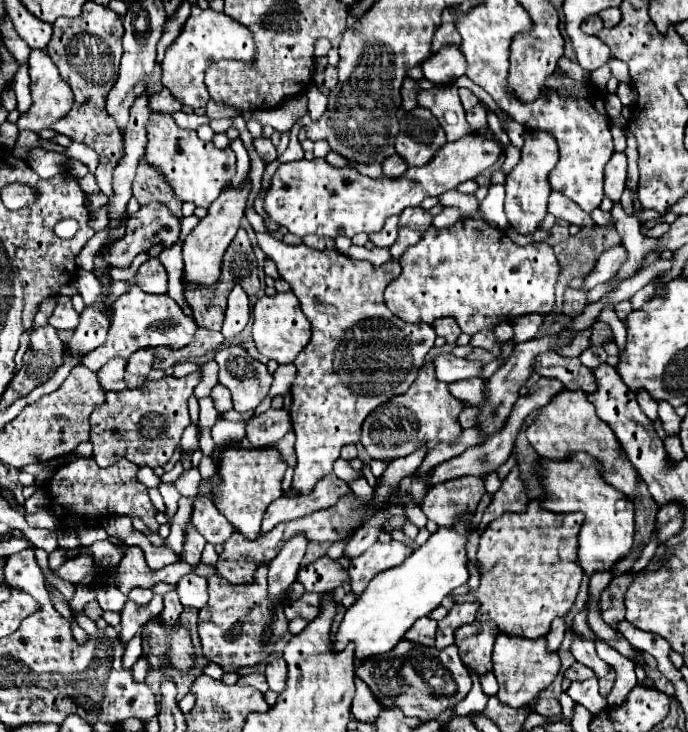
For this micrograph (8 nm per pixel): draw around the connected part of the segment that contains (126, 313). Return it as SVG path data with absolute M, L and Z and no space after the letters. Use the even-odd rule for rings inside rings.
M133 286L131 290L127 290L125 294L121 294L115 304L111 304L113 308L113 322L111 322L111 330L107 334L107 342L99 348L95 348L91 354L87 354L81 364L87 366L91 372L97 372L109 358L129 358L133 352L141 350L141 348L157 348L157 346L169 346L169 348L183 348L187 346L197 330L195 320L191 320L187 314L183 314L183 310L179 308L179 304L175 300L171 300L167 294L155 296L155 294L147 294L143 290L139 290L139 286Z

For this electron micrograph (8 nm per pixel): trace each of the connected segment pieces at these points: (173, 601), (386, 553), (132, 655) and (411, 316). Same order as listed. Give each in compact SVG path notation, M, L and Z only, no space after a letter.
M173 590L173 592L167 592L167 594L163 596L163 602L165 602L165 608L163 608L159 620L161 620L161 622L167 622L169 626L175 626L177 620L179 620L179 614L183 612L183 606L181 606L181 602L179 602L177 592L175 592L175 590Z
M375 542L369 550L365 550L361 556L349 562L347 572L351 578L351 592L359 596L367 588L371 578L375 578L383 570L399 566L407 556L409 550L401 542L389 542L389 544Z
M143 628L129 640L129 644L127 644L127 648L125 648L125 656L123 656L123 666L127 668L127 670L131 670L131 666L137 662L137 658L141 656L141 632L143 632Z
M461 218L459 222L455 222L451 228L435 228L435 226L429 226L429 230L421 236L421 240L415 244L415 246L409 246L405 250L405 254L401 256L401 276L397 280L393 280L387 290L385 290L385 304L387 308L399 316L401 320L405 322L427 322L427 324L433 324L437 318L453 318L459 328L467 334L475 334L475 332L481 332L481 330L493 330L497 324L501 322L509 322L517 316L523 316L523 314L531 314L531 312L537 312L537 314L545 314L549 316L553 304L555 304L555 284L557 284L557 278L559 278L559 264L557 264L557 258L551 250L551 246L547 242L541 242L541 244L527 244L527 246L517 246L503 230L497 230L493 226L489 226L483 218Z

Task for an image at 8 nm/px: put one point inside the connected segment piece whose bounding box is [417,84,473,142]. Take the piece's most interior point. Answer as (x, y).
(443, 101)

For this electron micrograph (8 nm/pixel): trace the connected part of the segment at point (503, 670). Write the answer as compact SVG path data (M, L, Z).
M499 634L493 648L493 674L499 682L497 698L499 702L511 708L529 706L543 688L547 688L561 668L559 654L547 652L545 638L527 640L527 638L513 638L507 634Z

